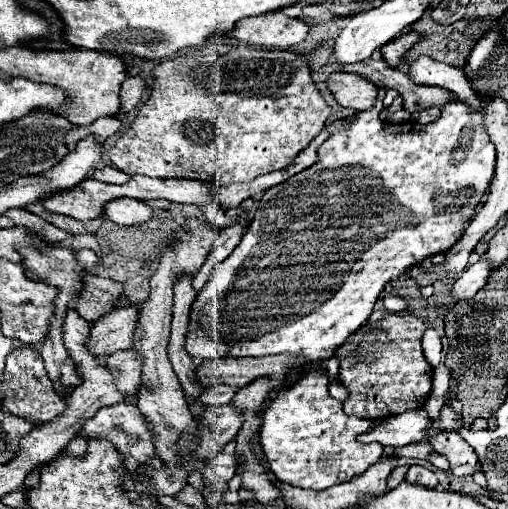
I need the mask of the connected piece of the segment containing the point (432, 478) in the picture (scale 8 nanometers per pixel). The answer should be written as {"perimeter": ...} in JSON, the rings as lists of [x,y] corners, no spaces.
{"perimeter":[[[411,466],[407,470],[407,474],[405,474],[405,480],[409,484],[421,484],[425,488],[437,488],[437,484],[439,484],[435,472],[431,472],[431,470],[423,468],[423,466]]]}

